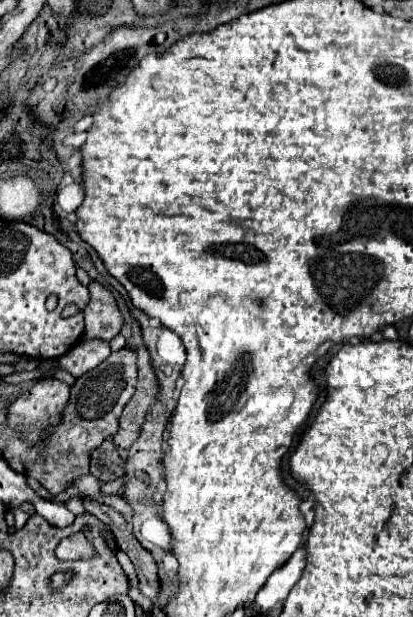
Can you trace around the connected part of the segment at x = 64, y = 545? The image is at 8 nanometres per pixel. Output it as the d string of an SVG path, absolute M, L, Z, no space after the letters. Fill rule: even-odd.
M82 532L63 539L57 546L55 554L63 561L89 559L95 555L95 549Z

